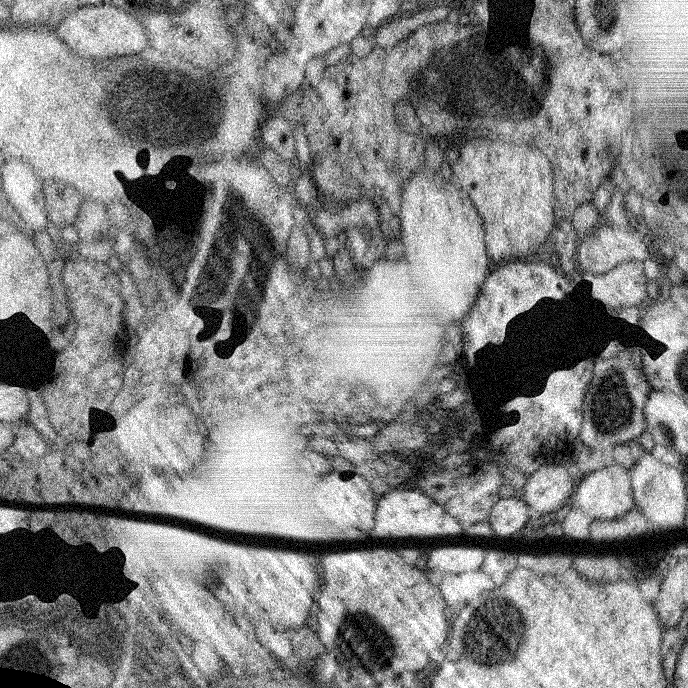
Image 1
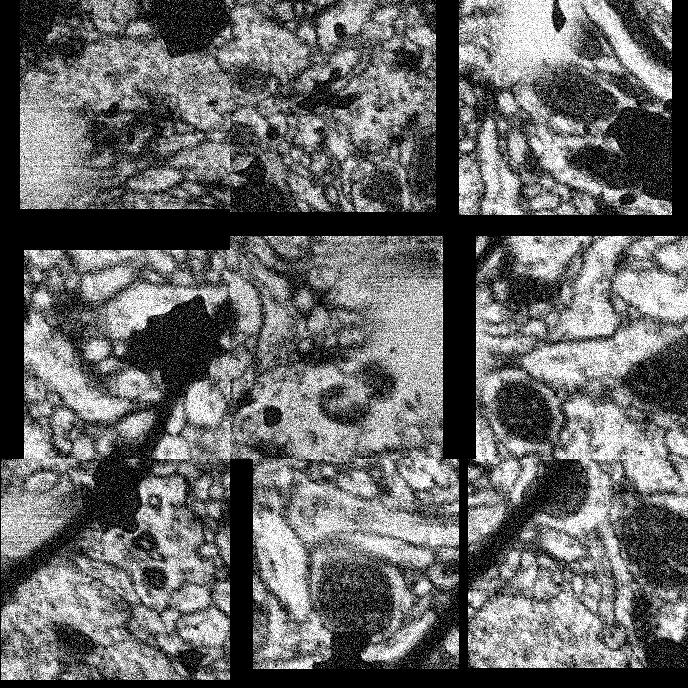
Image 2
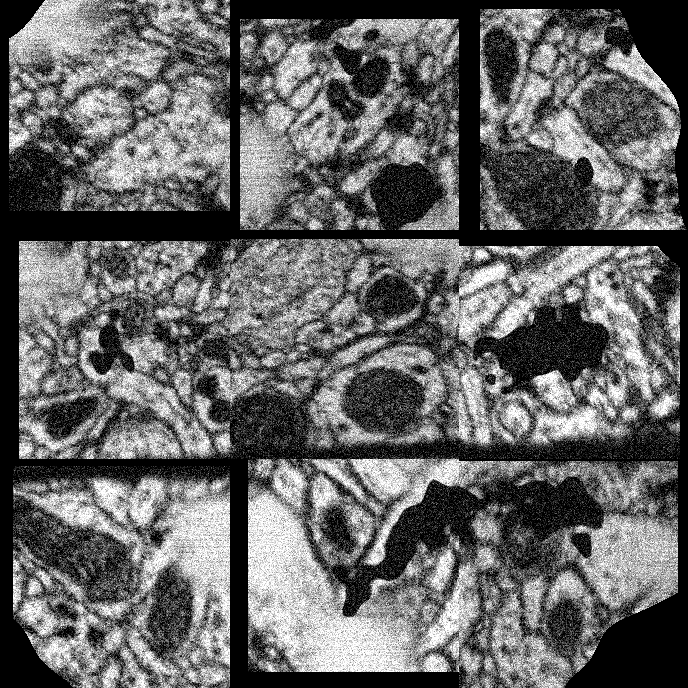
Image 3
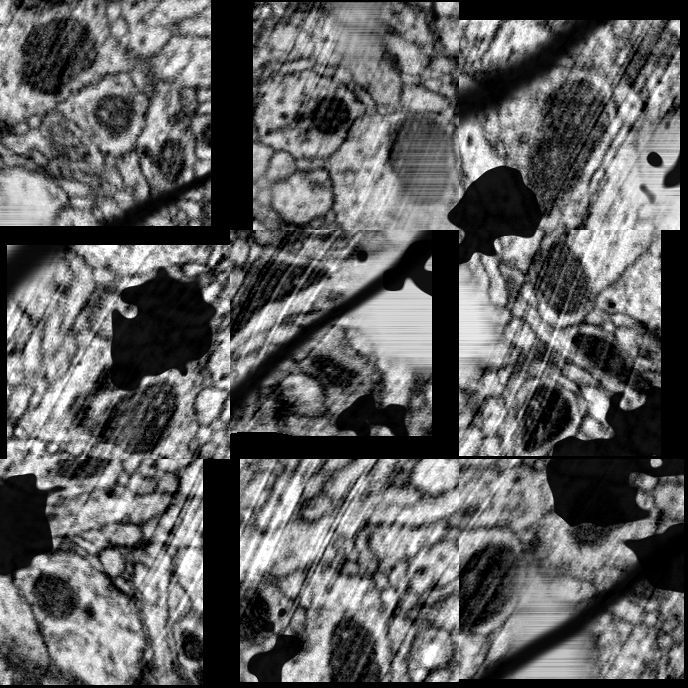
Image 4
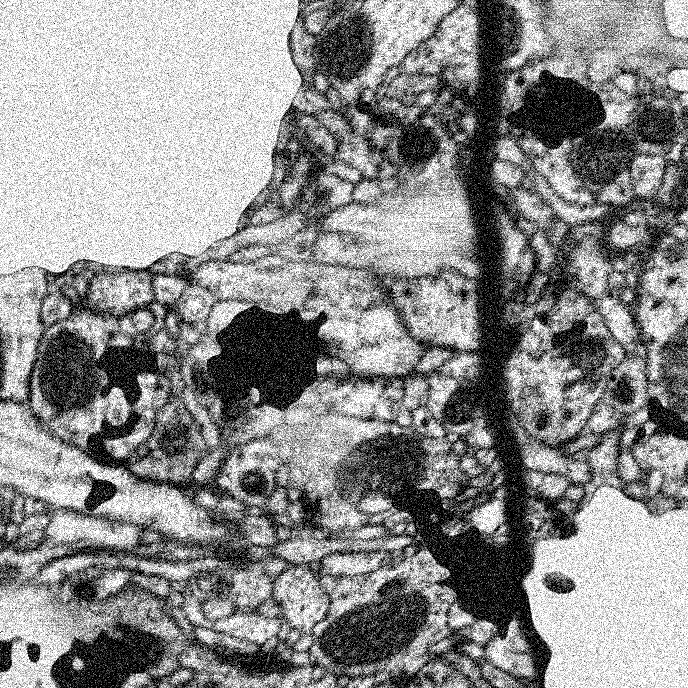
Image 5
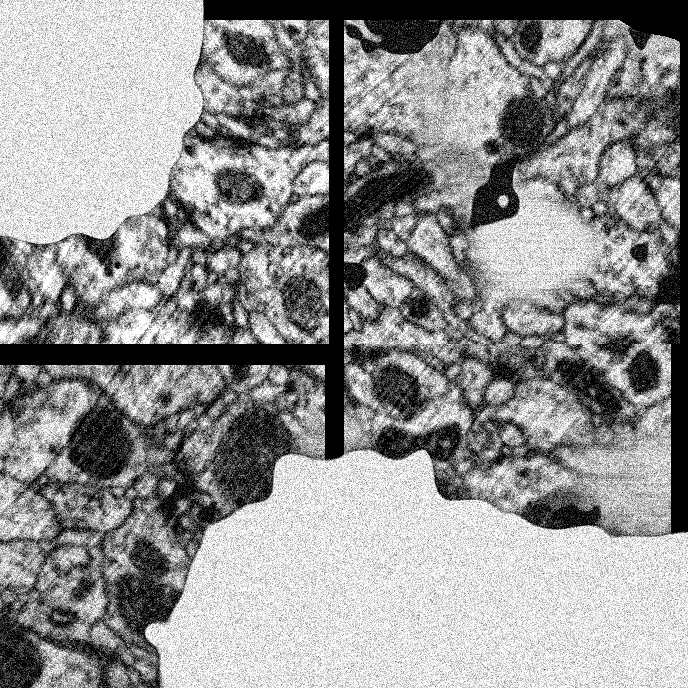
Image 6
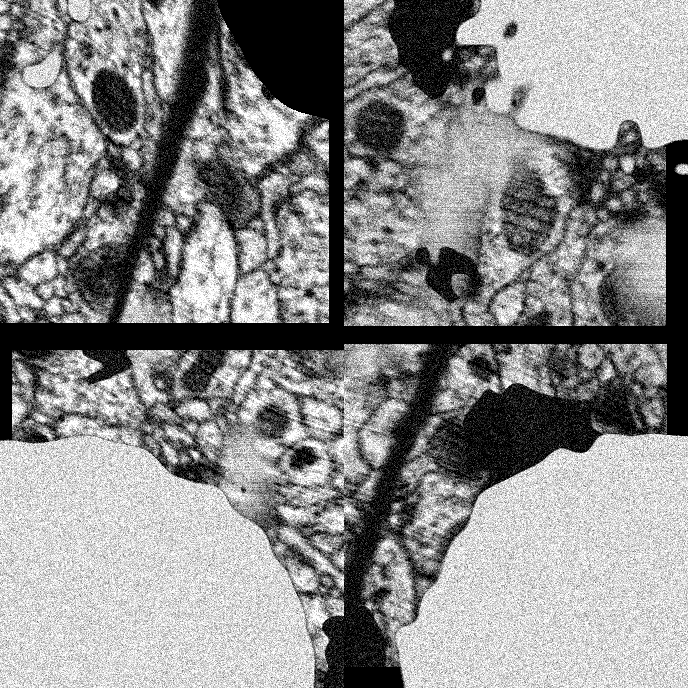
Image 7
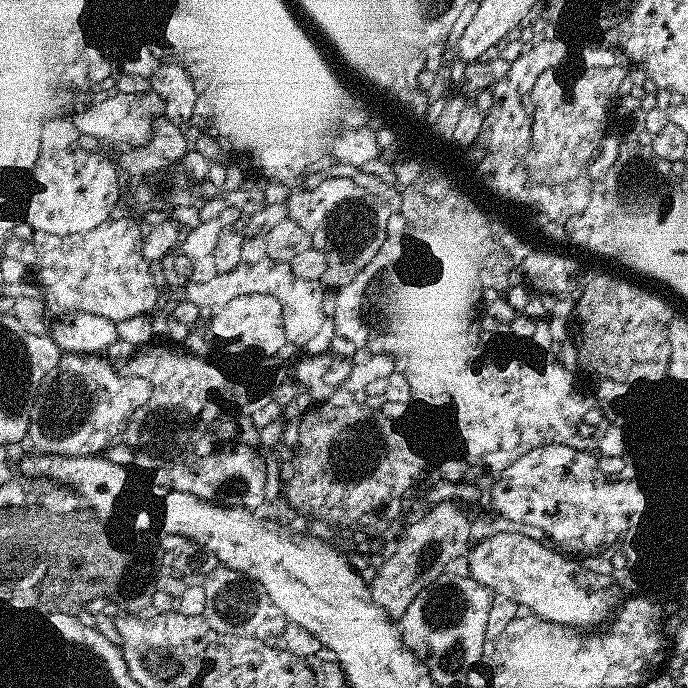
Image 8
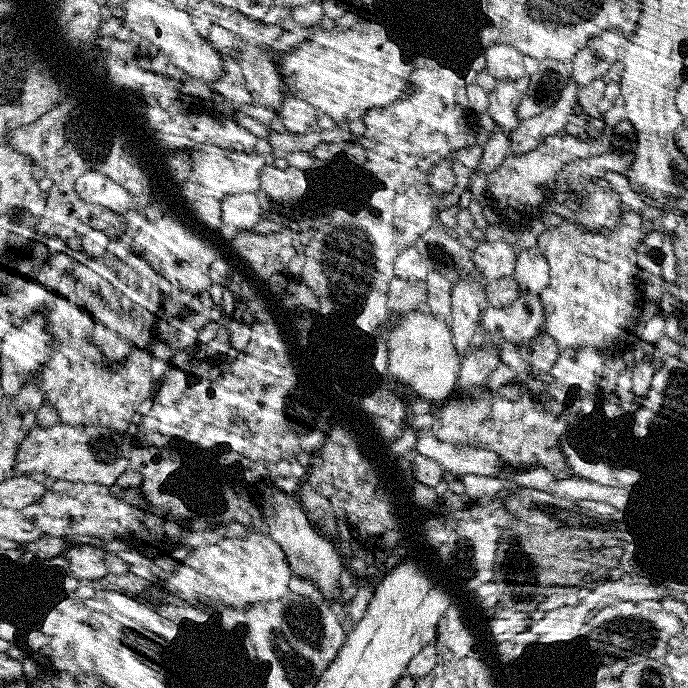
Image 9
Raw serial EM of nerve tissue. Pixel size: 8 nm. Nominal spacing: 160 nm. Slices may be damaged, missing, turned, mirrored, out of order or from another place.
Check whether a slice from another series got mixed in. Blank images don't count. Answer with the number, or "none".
1

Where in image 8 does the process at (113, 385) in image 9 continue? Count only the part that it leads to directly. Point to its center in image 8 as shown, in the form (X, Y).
(687, 333)

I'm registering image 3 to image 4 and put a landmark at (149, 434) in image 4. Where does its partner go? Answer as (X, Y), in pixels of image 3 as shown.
(219, 92)

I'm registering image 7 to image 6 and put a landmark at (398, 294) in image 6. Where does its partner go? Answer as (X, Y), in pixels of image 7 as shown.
(282, 439)

